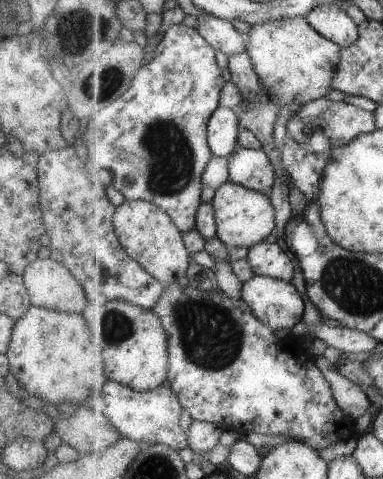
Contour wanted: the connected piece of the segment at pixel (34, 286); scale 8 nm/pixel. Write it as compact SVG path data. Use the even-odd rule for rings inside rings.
M35 258L21 275L31 306L80 314L87 305L78 281L56 261Z

